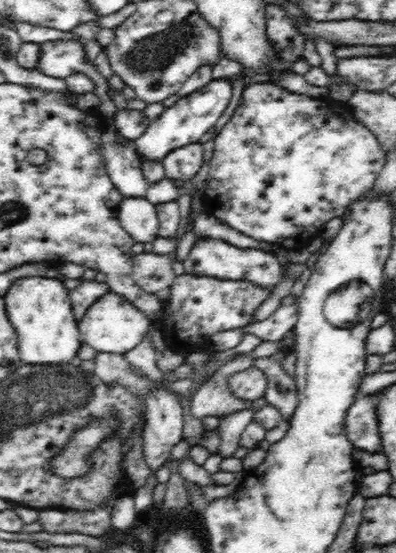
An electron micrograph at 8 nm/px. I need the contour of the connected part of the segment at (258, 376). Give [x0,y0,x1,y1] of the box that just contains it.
[229,367,267,401]

